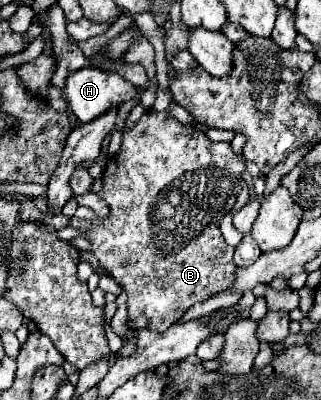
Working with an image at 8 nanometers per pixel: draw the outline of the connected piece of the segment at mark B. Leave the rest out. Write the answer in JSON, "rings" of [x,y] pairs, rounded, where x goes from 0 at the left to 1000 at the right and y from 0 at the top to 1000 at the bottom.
{"rings":[[[458,273],[445,283],[445,293],[396,328],[383,328],[383,353],[377,353],[377,378],[364,388],[352,388],[340,398],[340,408],[327,413],[321,428],[321,468],[302,483],[333,513],[340,513],[340,543],[296,543],[290,553],[271,548],[240,548],[227,543],[215,568],[234,573],[265,573],[271,578],[271,603],[283,608],[283,633],[296,633],[302,653],[308,653],[308,678],[302,683],[327,683],[340,693],[352,693],[364,703],[364,713],[396,733],[396,773],[402,773],[402,818],[408,823],[464,823],[464,828],[514,828],[520,818],[533,818],[533,808],[551,808],[551,798],[570,793],[570,783],[607,763],[614,753],[632,753],[657,738],[676,738],[688,728],[701,728],[720,703],[726,703],[726,678],[732,678],[732,658],[726,658],[726,618],[701,608],[688,573],[670,568],[688,558],[695,538],[720,528],[720,518],[732,513],[732,498],[751,478],[751,458],[745,443],[763,423],[763,403],[757,393],[732,388],[713,368],[713,358],[676,358],[645,348],[645,338],[632,328],[595,323],[589,313],[564,313],[551,308],[520,278],[477,278]]]}

